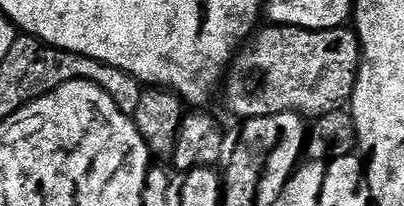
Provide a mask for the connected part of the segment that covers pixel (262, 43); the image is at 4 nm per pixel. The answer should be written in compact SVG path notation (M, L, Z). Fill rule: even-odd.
M285 24L261 27L250 42L236 53L222 85L222 96L228 108L241 121L262 118L270 114L298 112L305 118L317 118L343 109L351 101L360 69L360 37L351 27L330 30L306 30Z

